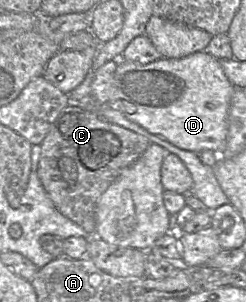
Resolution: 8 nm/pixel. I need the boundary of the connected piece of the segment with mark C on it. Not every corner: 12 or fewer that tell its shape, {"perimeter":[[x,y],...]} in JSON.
{"perimeter":[[66,106],[40,143],[55,208],[96,234],[99,198],[150,144]]}

